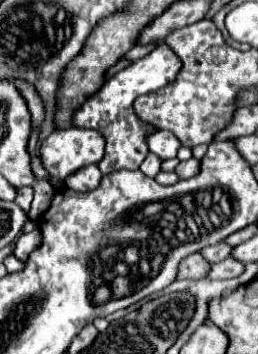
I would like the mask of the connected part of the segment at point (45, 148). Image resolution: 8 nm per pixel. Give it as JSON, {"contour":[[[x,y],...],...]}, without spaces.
{"contour":[[[67,128],[53,130],[39,148],[39,158],[49,174],[49,184],[57,188],[75,170],[97,164],[103,158],[103,136],[95,130]]]}

